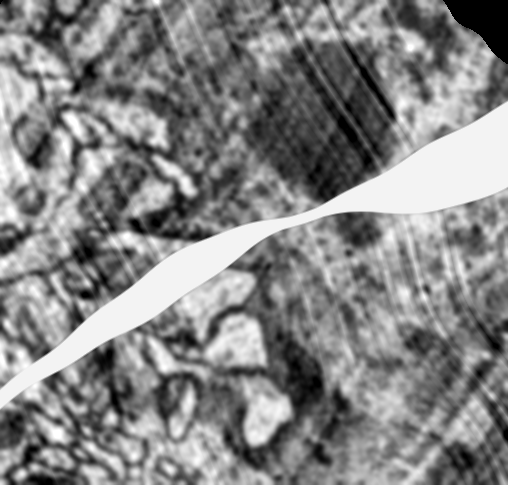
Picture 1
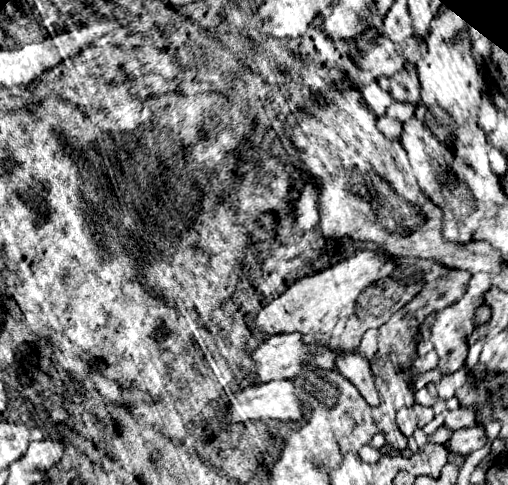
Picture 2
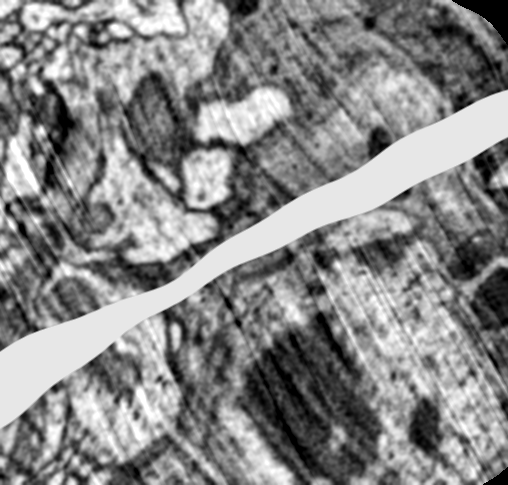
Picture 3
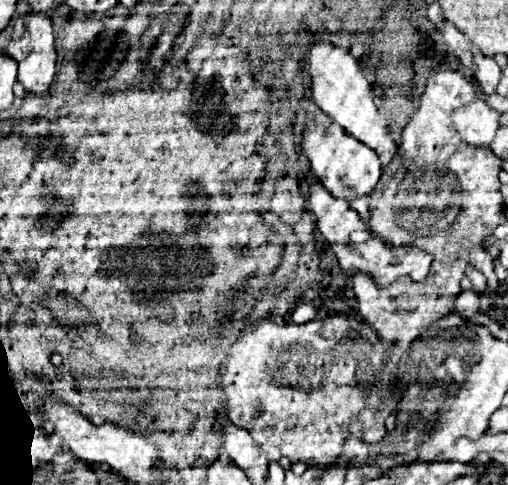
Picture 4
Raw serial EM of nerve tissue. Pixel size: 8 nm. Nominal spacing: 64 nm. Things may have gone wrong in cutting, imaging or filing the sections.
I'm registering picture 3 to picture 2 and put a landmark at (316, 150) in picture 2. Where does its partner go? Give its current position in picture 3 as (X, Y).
(151, 404)

